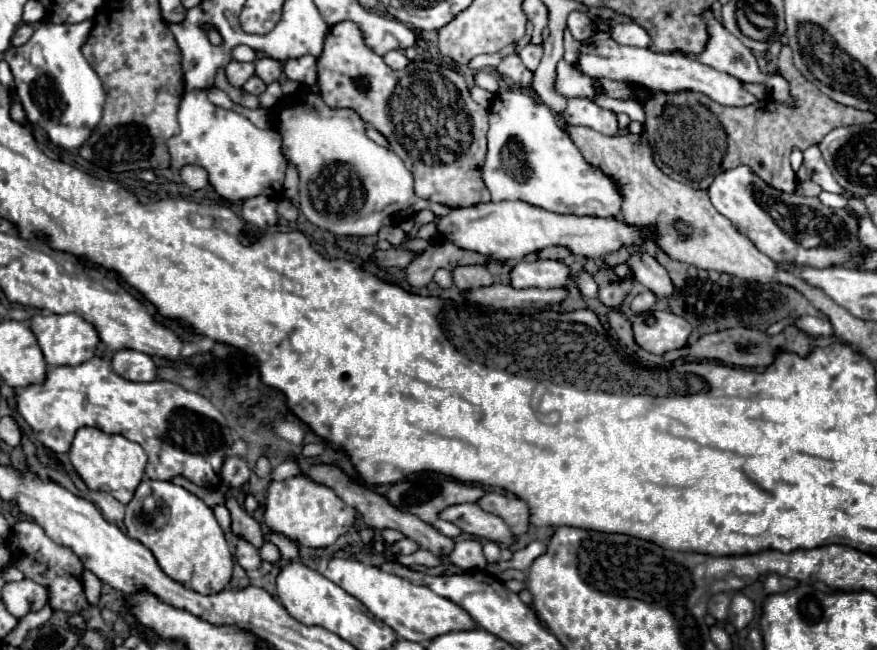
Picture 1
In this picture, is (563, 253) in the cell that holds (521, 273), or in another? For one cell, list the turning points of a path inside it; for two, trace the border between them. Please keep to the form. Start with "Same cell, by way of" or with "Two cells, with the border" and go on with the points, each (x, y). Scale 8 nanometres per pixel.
Two cells, with the border (537, 257), (539, 259), (552, 259), (566, 262)

